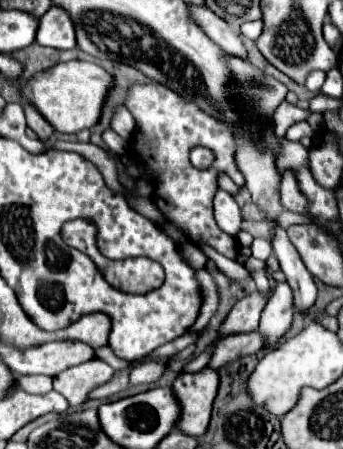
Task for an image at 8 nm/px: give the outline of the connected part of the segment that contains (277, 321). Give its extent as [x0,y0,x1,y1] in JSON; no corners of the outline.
[258,282,294,348]

